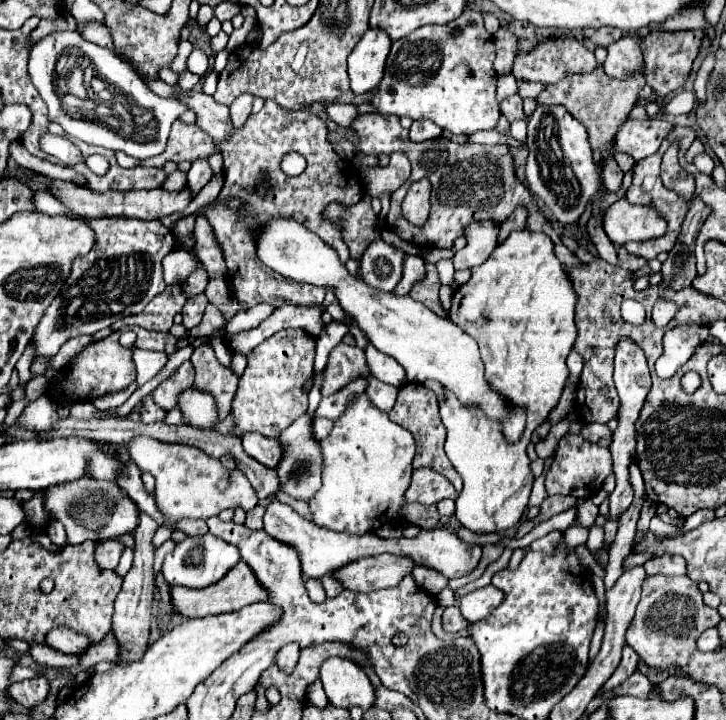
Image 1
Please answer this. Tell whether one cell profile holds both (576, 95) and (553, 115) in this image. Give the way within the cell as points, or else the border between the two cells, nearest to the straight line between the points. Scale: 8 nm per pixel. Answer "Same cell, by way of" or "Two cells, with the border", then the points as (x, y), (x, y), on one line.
Two cells, with the border (538, 103), (562, 104), (569, 110), (572, 117), (577, 118), (587, 128), (593, 160), (597, 165), (598, 171), (600, 171)

